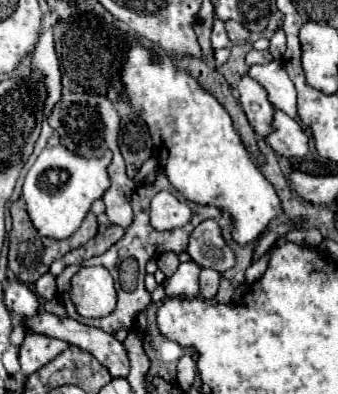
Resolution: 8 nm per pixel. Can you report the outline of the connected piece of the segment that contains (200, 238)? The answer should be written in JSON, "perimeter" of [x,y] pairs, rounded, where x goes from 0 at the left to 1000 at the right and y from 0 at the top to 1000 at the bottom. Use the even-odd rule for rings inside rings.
{"perimeter":[[[636,558],[595,563],[571,589],[571,614],[577,614],[577,624],[559,624],[553,640],[589,675],[630,680],[648,690],[666,690],[695,675],[695,645],[660,609],[654,579]],[[654,619],[672,624],[672,645],[660,645],[666,624],[654,624]]]}

